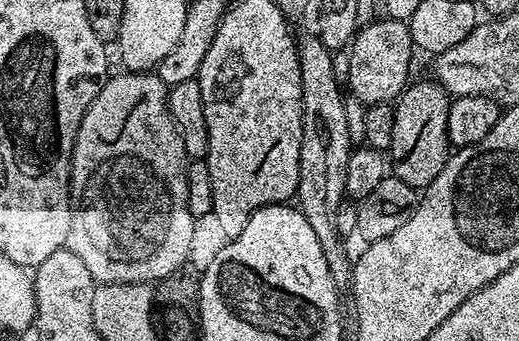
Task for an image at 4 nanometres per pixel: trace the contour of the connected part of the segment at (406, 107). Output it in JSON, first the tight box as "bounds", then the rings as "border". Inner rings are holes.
{"bounds":[390,82,450,189],"border":[[[409,82],[394,106],[394,141],[390,148],[390,171],[395,178],[406,181],[406,185],[423,189],[429,187],[442,173],[450,158],[448,142],[448,105],[450,96],[439,83]]]}

